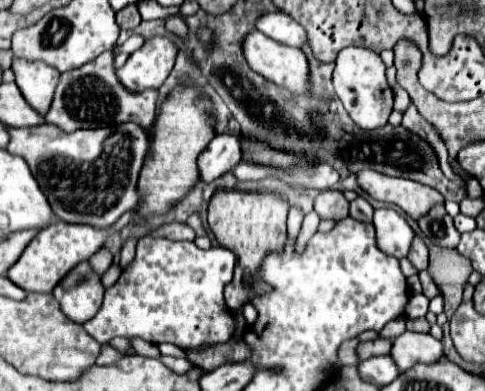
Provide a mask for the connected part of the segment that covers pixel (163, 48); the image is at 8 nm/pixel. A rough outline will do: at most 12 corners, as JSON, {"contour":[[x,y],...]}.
{"contour":[[152,38],[116,78],[128,92],[158,90],[178,48]]}

